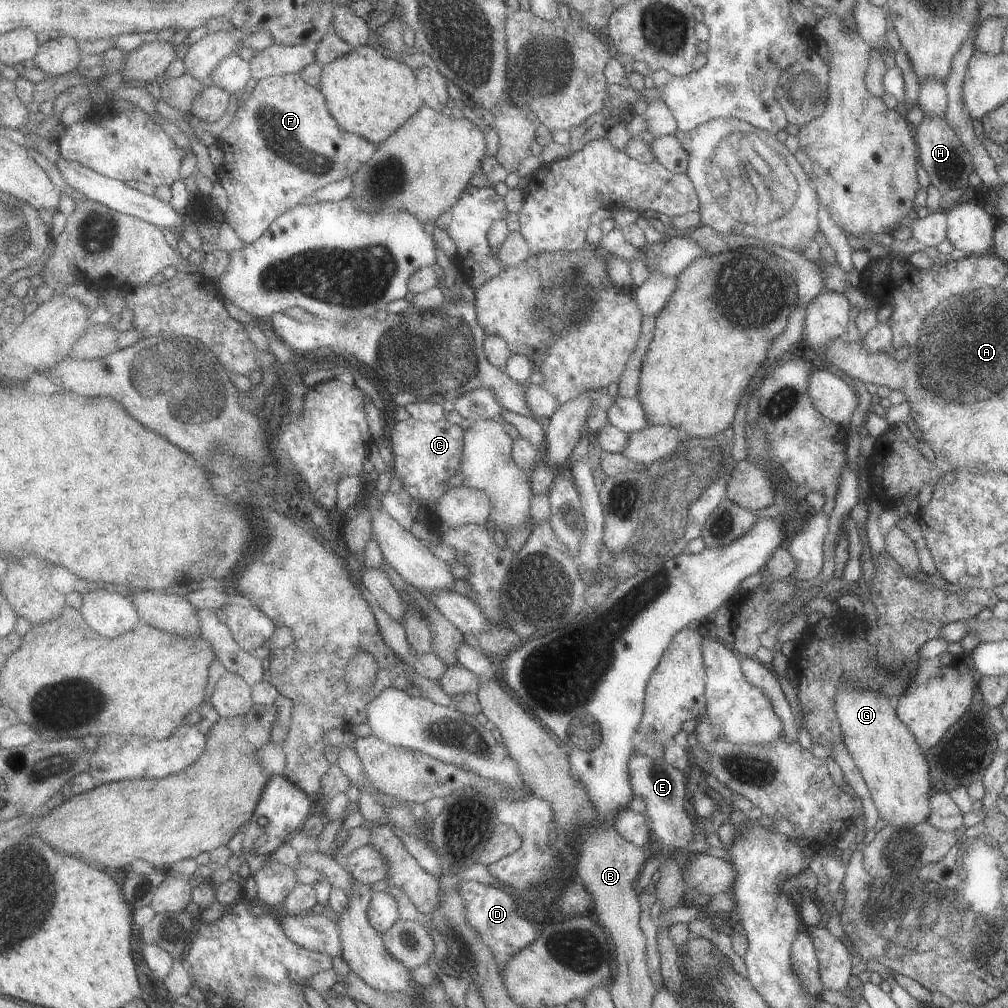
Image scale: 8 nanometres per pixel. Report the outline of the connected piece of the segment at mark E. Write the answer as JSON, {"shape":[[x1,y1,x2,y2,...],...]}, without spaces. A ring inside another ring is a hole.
{"shape":[[635,748,627,761,628,779,631,785,631,790,636,797,641,797,645,801,646,809,644,810,645,818,649,823,651,834,653,834,663,845,671,845,678,850,685,848,686,844,692,838,694,825,691,824,690,817,687,815,685,809,683,809,683,803,686,798,683,794,686,793,686,777,681,771,678,771,674,766,671,766,668,762,665,762,663,757,658,759,652,759,645,756,640,748]]}

